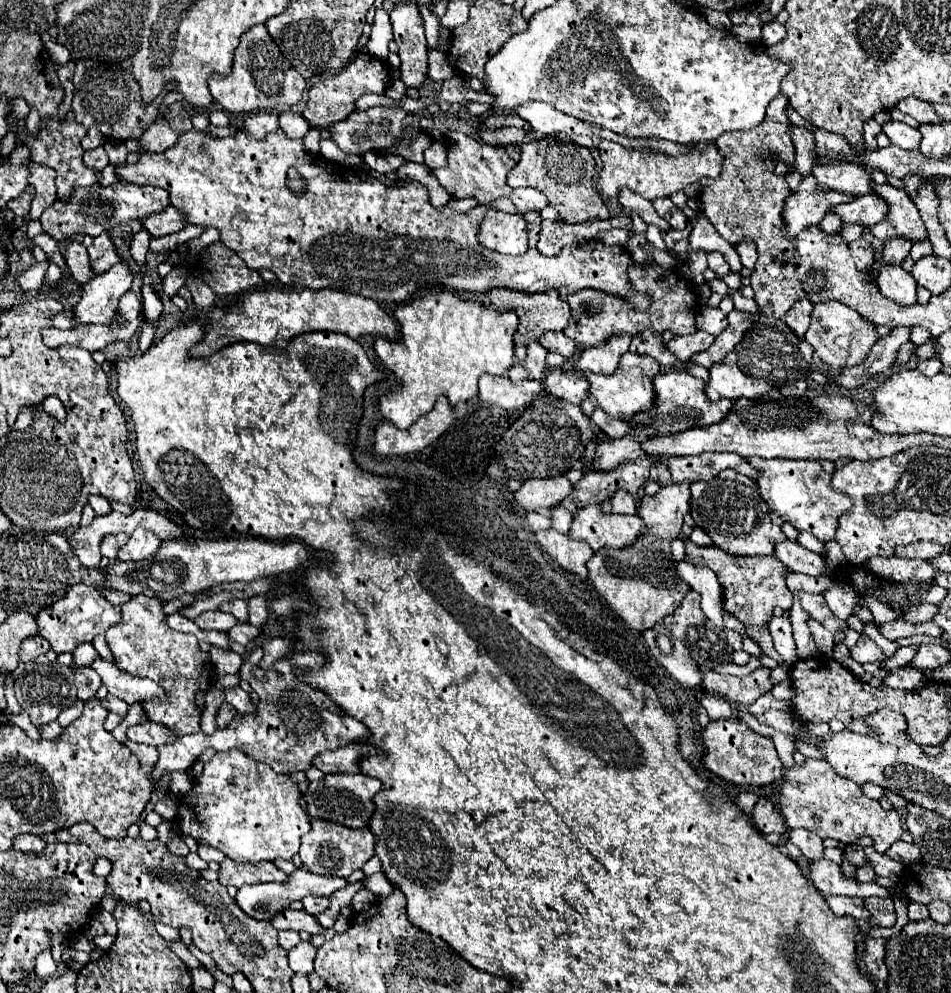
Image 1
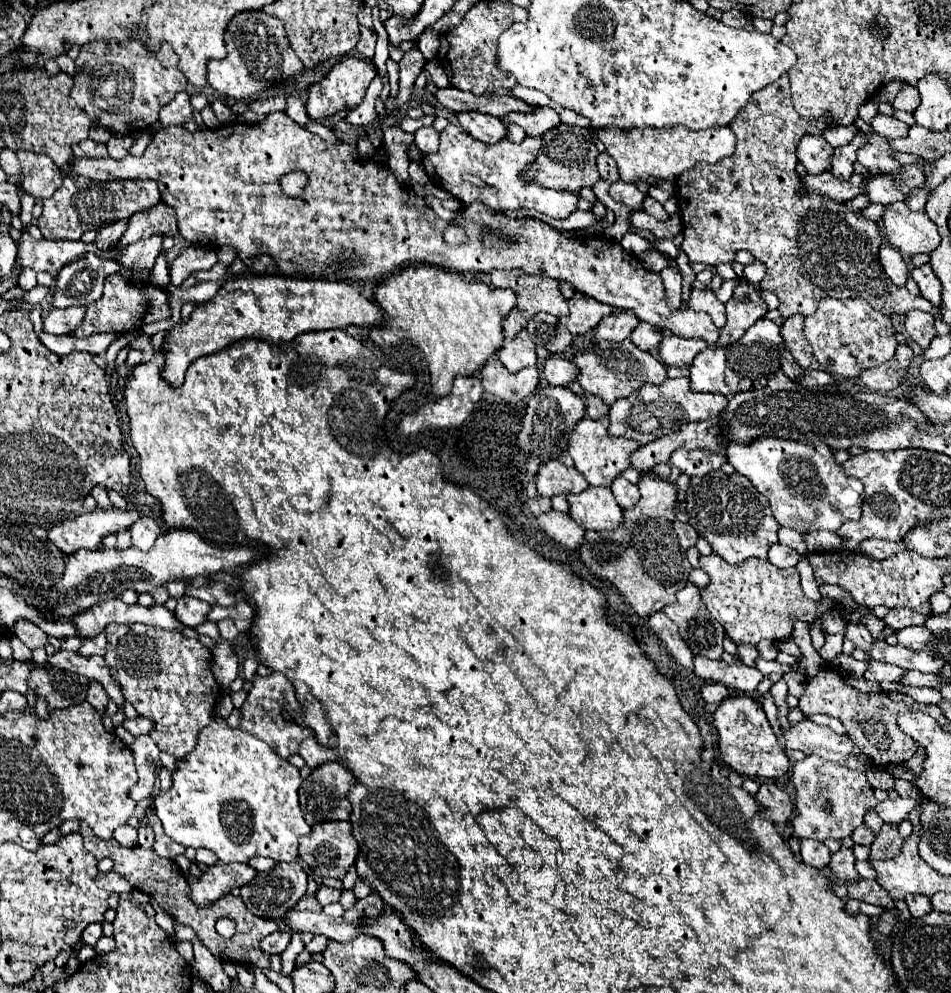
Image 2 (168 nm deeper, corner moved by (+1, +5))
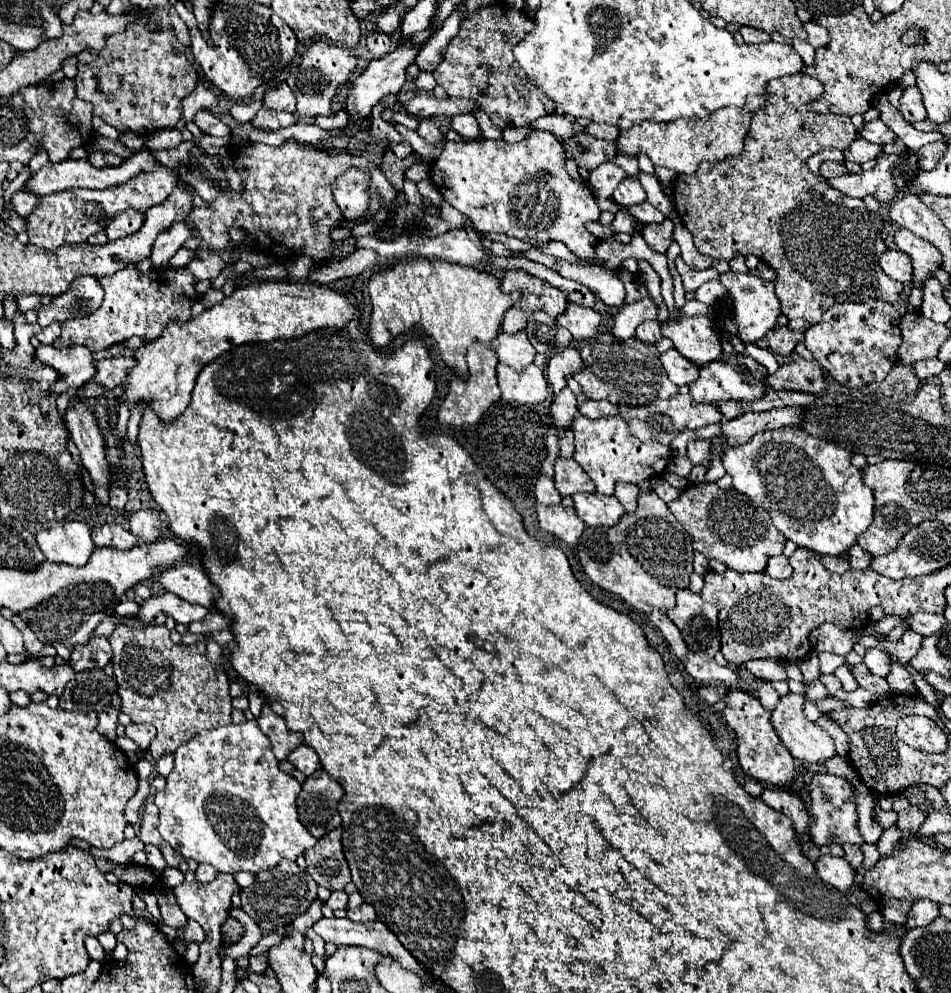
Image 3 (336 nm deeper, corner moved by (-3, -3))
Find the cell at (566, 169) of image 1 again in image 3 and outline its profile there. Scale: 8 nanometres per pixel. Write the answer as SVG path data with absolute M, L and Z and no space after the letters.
M585 132L569 138L567 142L563 142L563 148L565 148L567 158L571 156L571 158L577 162L577 166L587 168L587 170L597 168L597 166L603 164L605 160L617 156L615 142L599 140L599 138L587 136Z

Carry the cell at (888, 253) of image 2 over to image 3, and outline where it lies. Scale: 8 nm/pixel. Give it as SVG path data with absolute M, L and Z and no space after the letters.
M887 250L881 260L879 260L883 272L887 276L891 276L893 280L901 282L901 284L907 284L911 282L911 276L913 276L913 266L911 266L911 258L901 252L901 250Z

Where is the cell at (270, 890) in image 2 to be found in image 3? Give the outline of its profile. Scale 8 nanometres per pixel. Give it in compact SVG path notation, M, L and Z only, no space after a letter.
M279 862L275 868L261 872L255 876L253 886L241 890L241 908L261 924L261 930L281 930L297 916L301 916L311 902L317 900L317 884L309 878L307 872L299 870L295 862Z

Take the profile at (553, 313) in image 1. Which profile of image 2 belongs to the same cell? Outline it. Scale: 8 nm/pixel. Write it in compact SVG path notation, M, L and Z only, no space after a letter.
M493 270L491 272L491 284L495 288L511 288L515 292L515 296L517 296L515 308L503 320L503 334L505 334L505 338L515 338L527 326L527 322L535 314L539 314L539 312L549 312L549 314L553 314L557 318L563 318L563 316L569 314L567 300L559 292L559 282L557 280L551 280L547 276L541 276L541 274L529 276L523 270Z

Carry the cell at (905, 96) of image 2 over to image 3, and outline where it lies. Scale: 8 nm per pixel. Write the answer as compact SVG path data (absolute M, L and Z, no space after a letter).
M911 86L911 88L903 90L903 94L899 98L899 112L903 114L903 118L907 122L917 122L917 120L927 118L925 106L921 102L921 94L919 94L917 86Z

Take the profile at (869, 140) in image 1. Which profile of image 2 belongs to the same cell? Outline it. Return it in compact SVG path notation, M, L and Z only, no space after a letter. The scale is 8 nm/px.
M871 101L865 102L859 108L858 116L866 123L870 123L872 118L878 114L878 106Z

